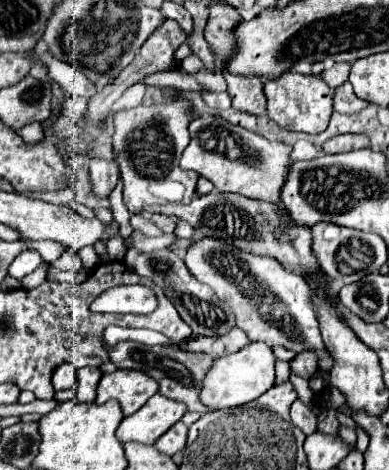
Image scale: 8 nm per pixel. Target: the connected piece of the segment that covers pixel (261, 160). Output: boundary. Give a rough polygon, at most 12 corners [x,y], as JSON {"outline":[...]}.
{"outline":[[199,115],[183,169],[281,203],[289,145]]}

